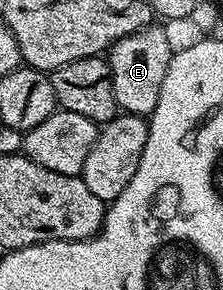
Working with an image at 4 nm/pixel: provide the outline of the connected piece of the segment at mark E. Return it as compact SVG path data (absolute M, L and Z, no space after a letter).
M149 25L122 37L106 52L108 67L112 71L114 101L121 112L148 117L158 105L158 93L162 93L162 81L168 76L174 47L168 44L167 33L156 26Z

